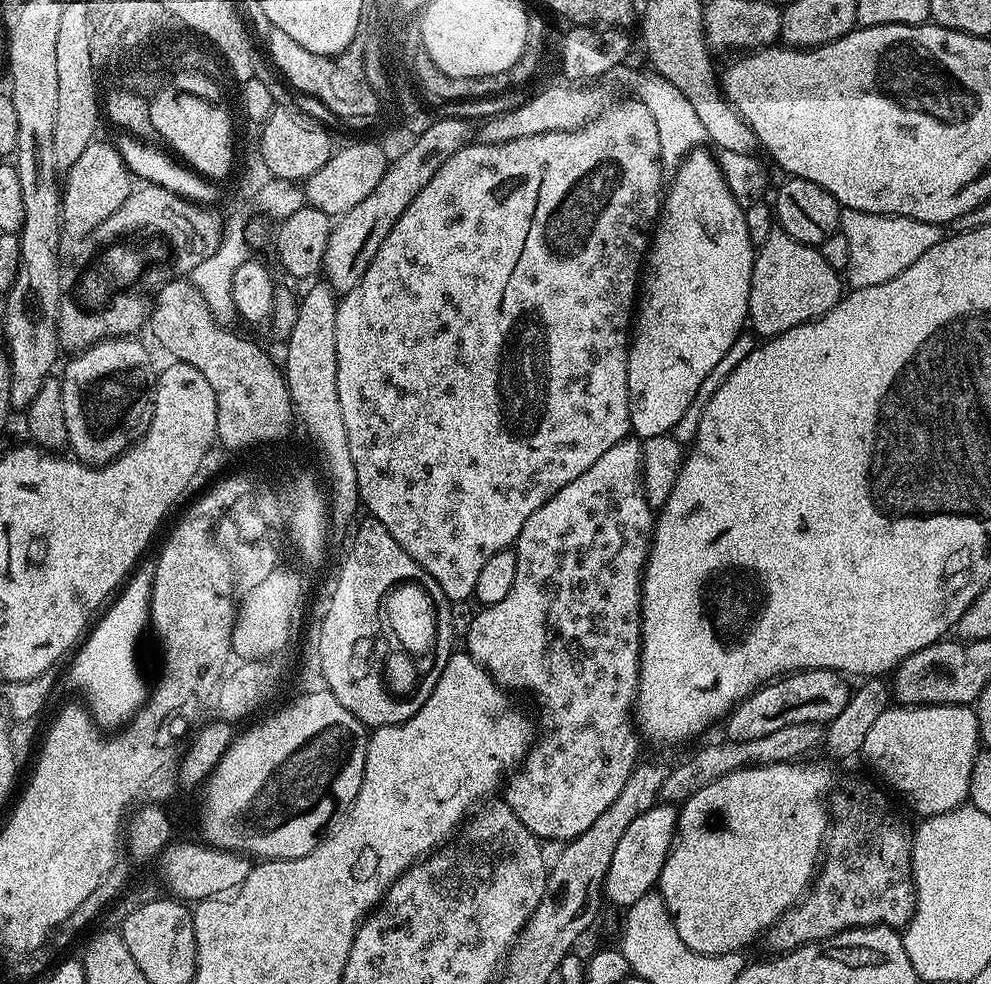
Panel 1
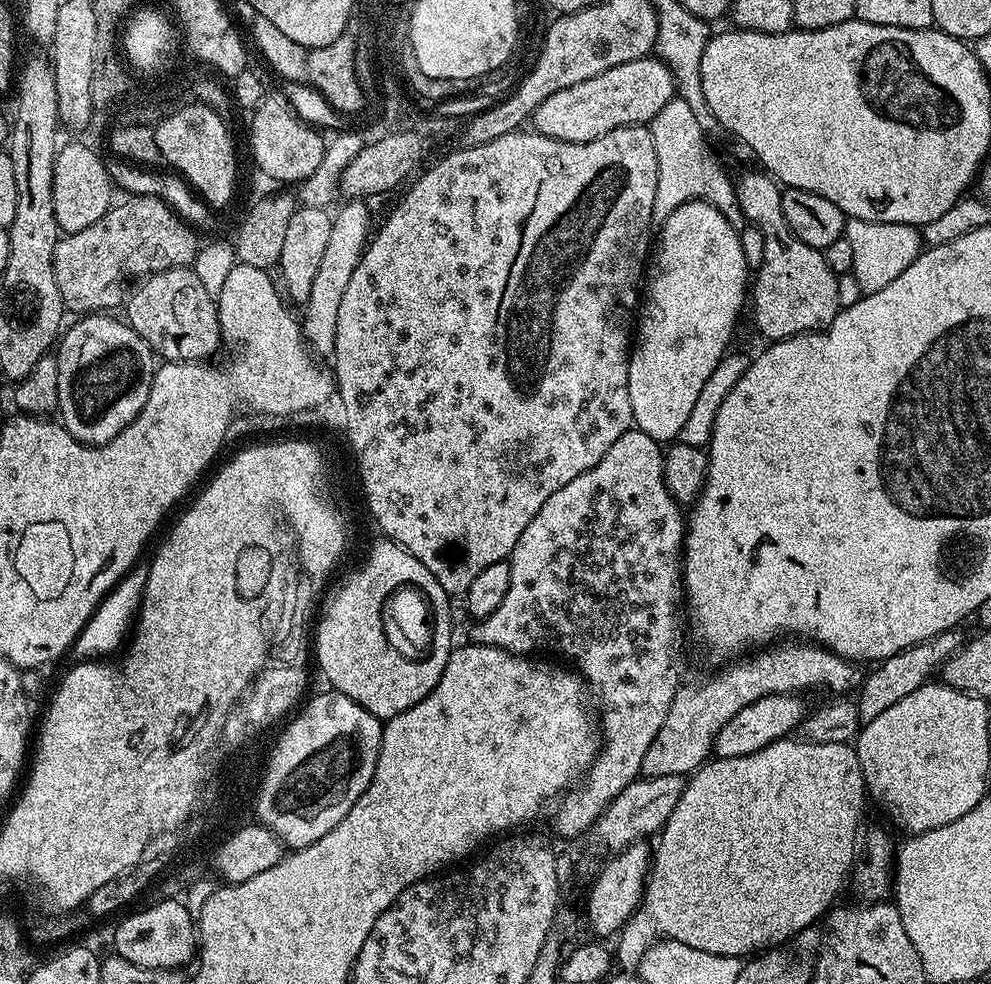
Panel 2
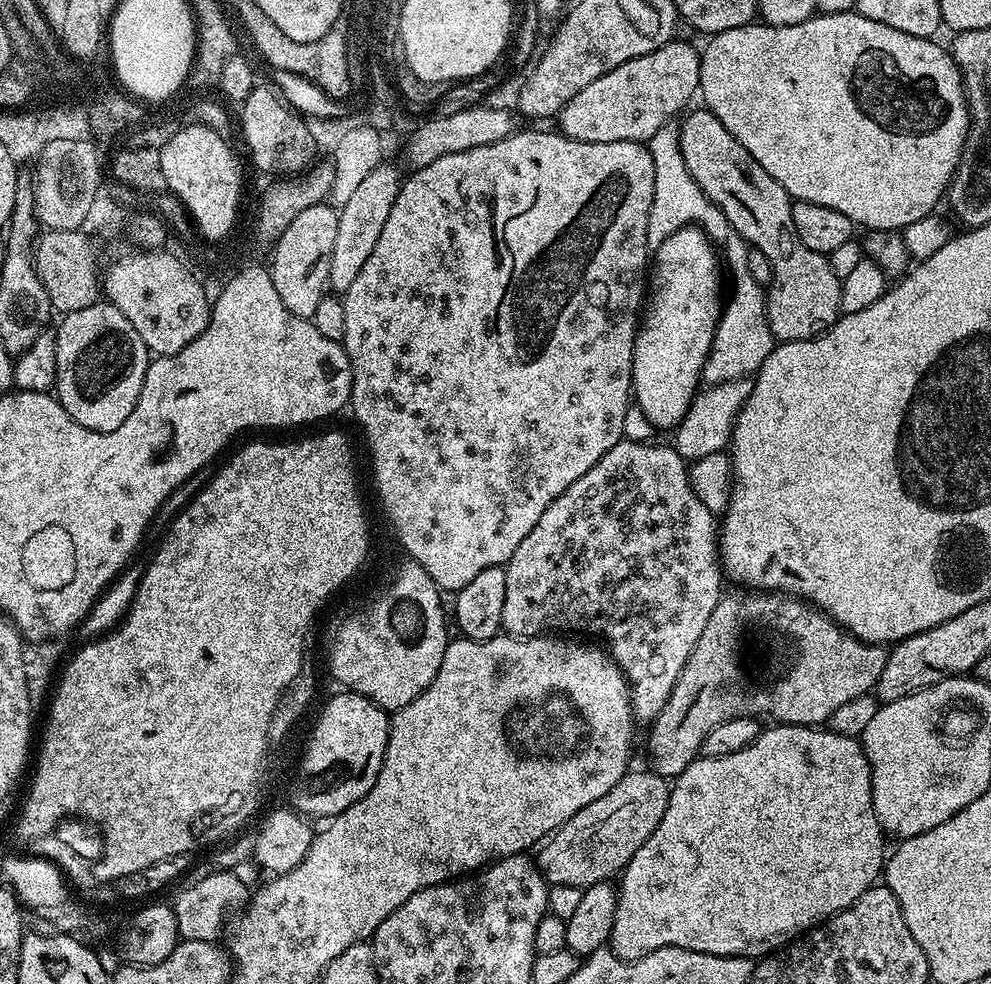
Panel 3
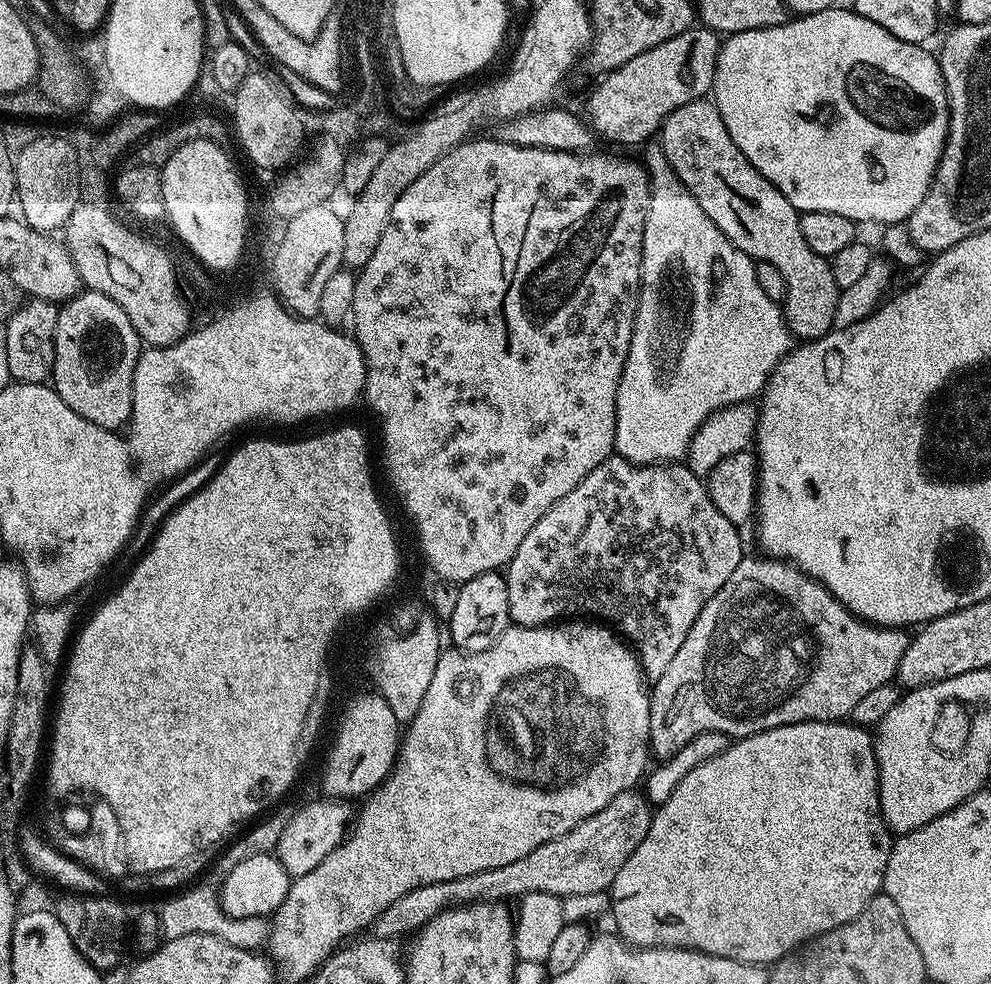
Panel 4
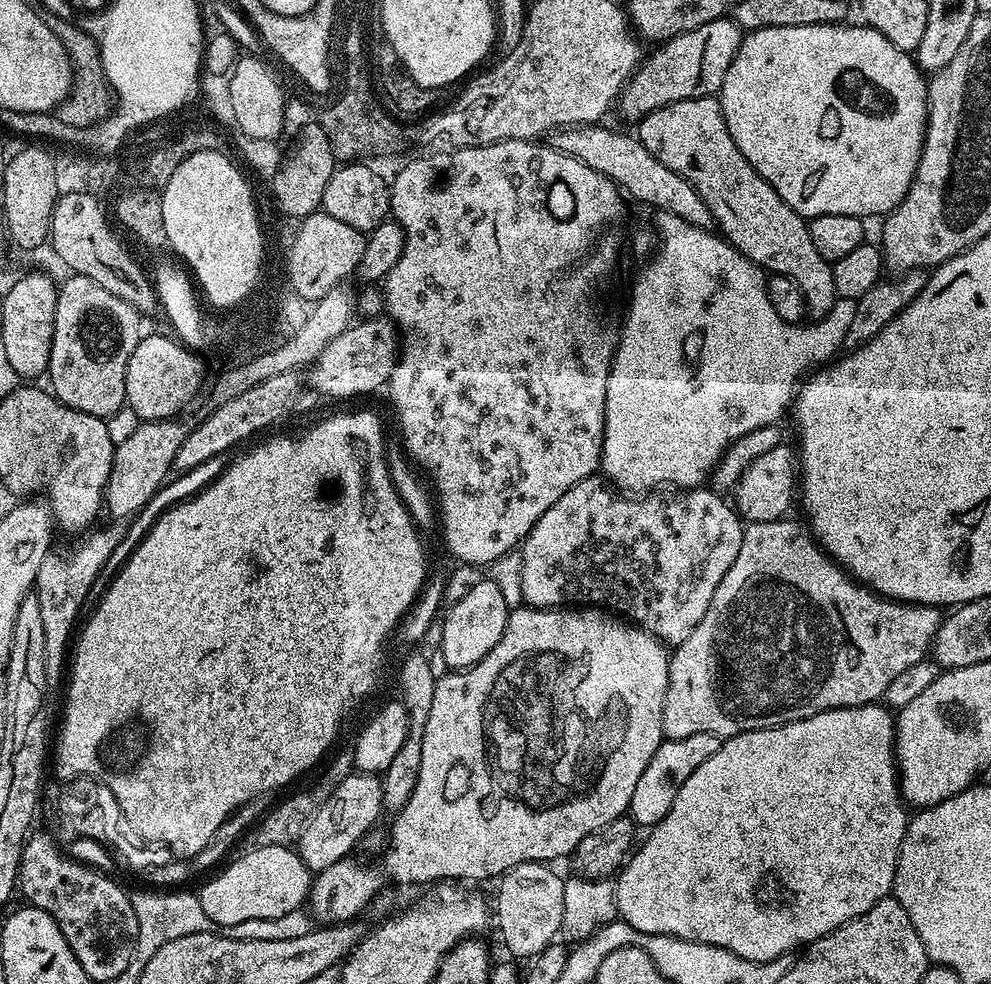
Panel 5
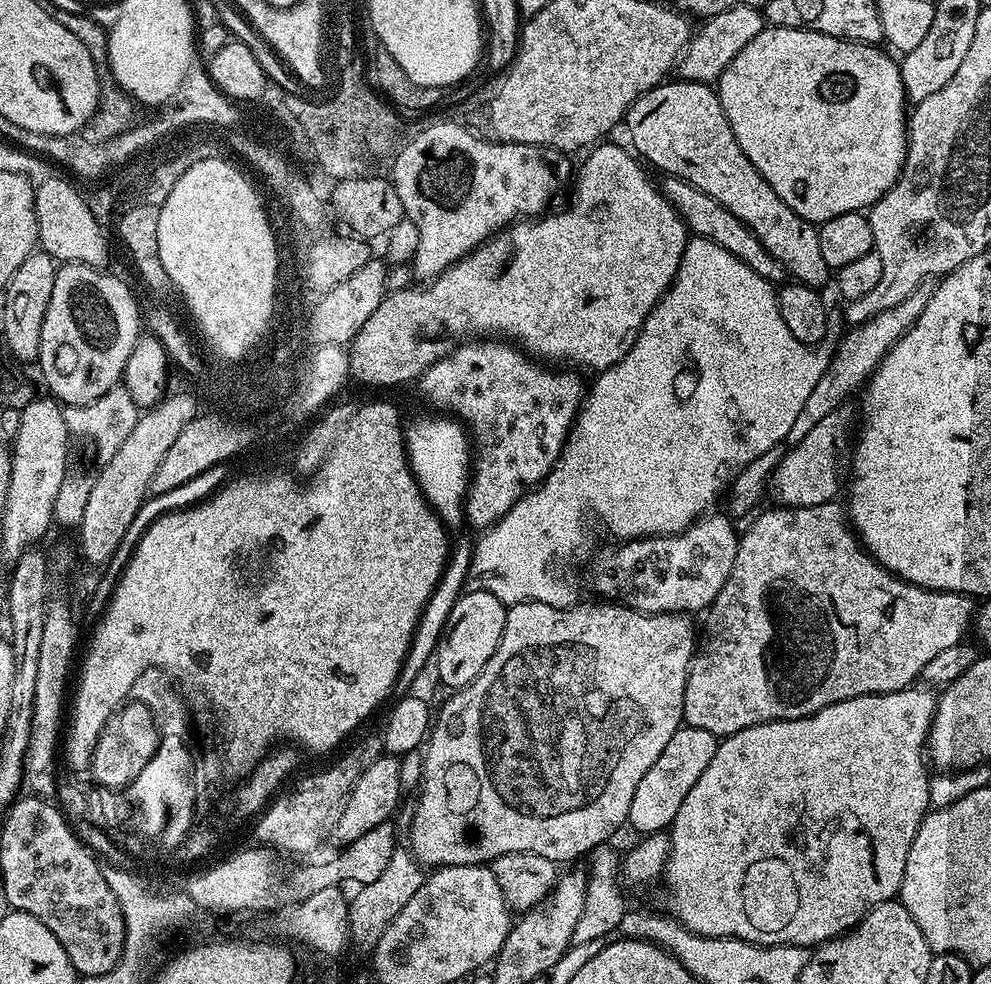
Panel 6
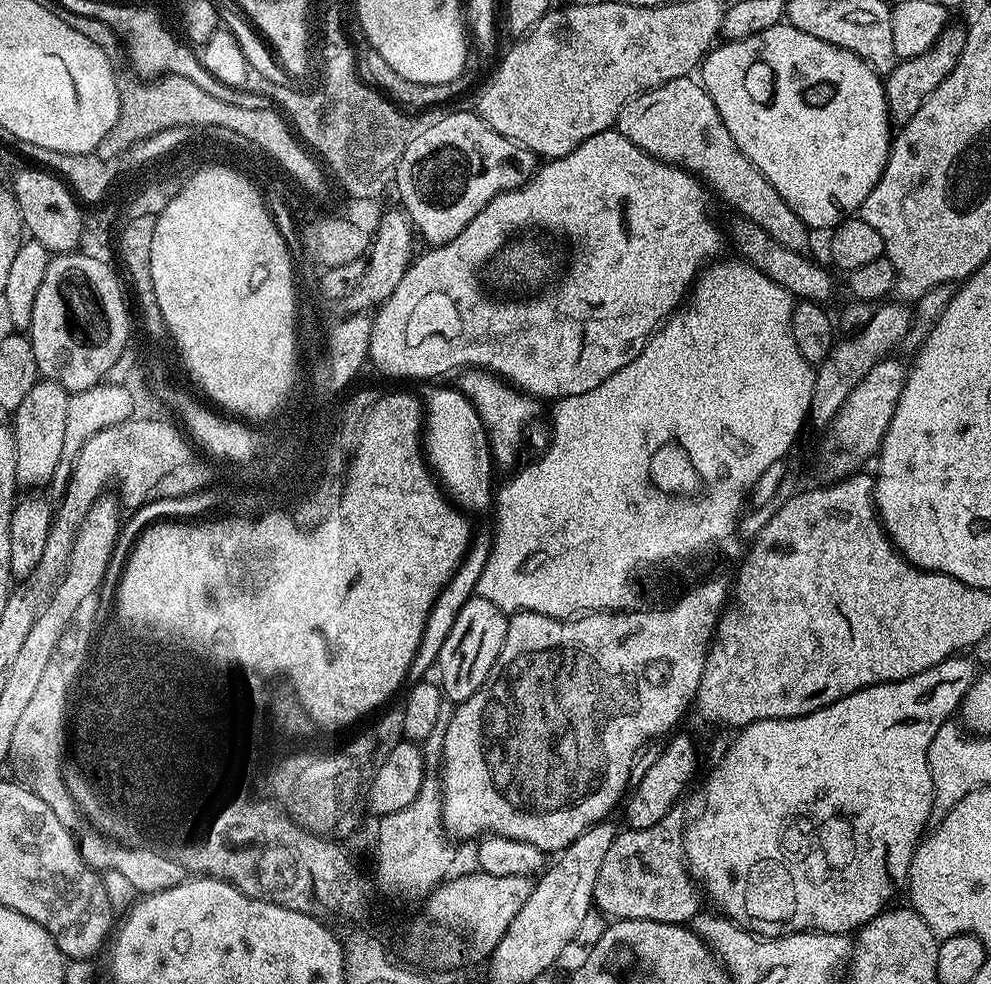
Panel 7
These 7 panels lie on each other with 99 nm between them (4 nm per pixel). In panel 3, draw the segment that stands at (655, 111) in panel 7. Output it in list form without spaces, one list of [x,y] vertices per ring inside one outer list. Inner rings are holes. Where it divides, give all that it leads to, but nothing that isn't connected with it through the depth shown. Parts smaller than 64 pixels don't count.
[[[703,106],[697,108],[697,112],[689,111],[678,124],[682,162],[686,162],[686,170],[690,170],[690,178],[694,178],[694,182],[698,182],[700,189],[713,200],[718,210],[726,214],[730,227],[749,246],[757,248],[769,259],[772,280],[766,288],[766,315],[773,337],[783,342],[785,340],[811,340],[814,336],[821,336],[842,315],[841,281],[834,274],[834,270],[830,270],[827,255],[810,250],[810,246],[806,246],[806,242],[798,238],[798,230],[794,230],[792,217],[794,201],[787,190],[778,186],[778,182],[774,182],[774,178],[770,178],[770,174],[766,174],[766,170],[762,170],[758,162],[754,162],[754,158],[740,145],[738,138],[734,138],[734,134],[730,134],[730,130],[726,130],[726,126],[718,122],[714,113]]]

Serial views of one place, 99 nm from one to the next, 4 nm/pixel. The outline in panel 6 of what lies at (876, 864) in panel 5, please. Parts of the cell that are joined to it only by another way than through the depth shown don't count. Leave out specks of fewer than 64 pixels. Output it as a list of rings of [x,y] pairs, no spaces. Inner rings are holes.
[[[909,686],[897,692],[866,694],[834,702],[797,720],[766,722],[738,730],[738,734],[733,736],[723,737],[716,745],[714,758],[710,758],[710,766],[702,770],[702,778],[694,782],[690,794],[686,794],[682,806],[678,806],[678,814],[674,814],[670,829],[670,850],[662,877],[662,884],[668,887],[667,911],[699,936],[744,940],[748,944],[765,946],[792,944],[795,948],[811,949],[844,935],[884,900],[897,899],[906,870],[906,854],[910,854],[910,842],[914,834],[918,834],[918,826],[930,811],[930,771],[928,772],[929,765],[926,763],[926,745],[928,731],[936,713],[937,699],[937,693],[931,687]]]

